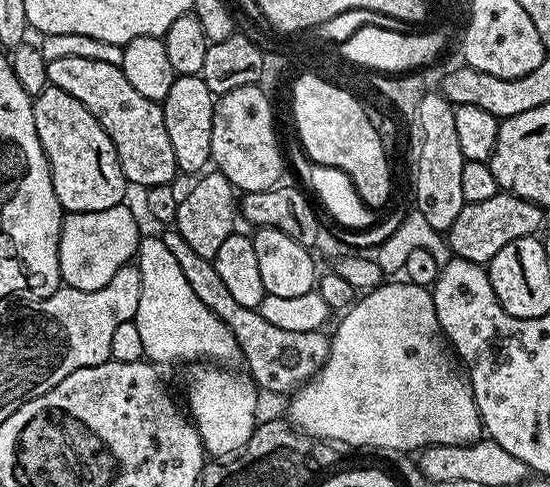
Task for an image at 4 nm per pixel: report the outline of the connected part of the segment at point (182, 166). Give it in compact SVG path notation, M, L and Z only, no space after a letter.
M178 75L175 76L168 95L160 104L164 115L164 127L168 127L168 139L172 139L172 151L176 151L179 174L201 174L212 161L210 152L216 95L208 87L208 83L204 83L201 75L193 77Z

